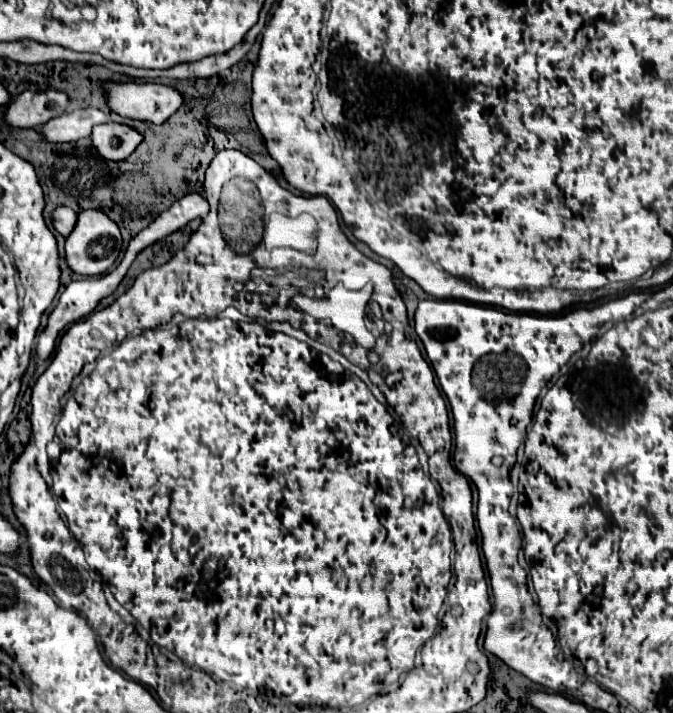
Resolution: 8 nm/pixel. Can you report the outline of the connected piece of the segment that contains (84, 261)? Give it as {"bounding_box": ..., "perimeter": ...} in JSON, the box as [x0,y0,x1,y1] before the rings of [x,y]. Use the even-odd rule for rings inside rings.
{"bounding_box":[66,209,122,275],"perimeter":[[[86,209],[78,213],[74,231],[66,237],[66,261],[78,275],[102,275],[106,273],[122,251],[122,235],[118,225],[100,209]]]}

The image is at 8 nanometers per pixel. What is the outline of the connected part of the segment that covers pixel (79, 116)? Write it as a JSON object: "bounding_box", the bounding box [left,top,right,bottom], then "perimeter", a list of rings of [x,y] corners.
{"bounding_box":[40,107,110,143],"perimeter":[[[86,107],[78,111],[64,113],[46,125],[40,127],[44,137],[52,143],[64,143],[64,141],[78,141],[82,137],[90,137],[90,131],[98,123],[108,123],[110,115],[104,115],[104,111]]]}

